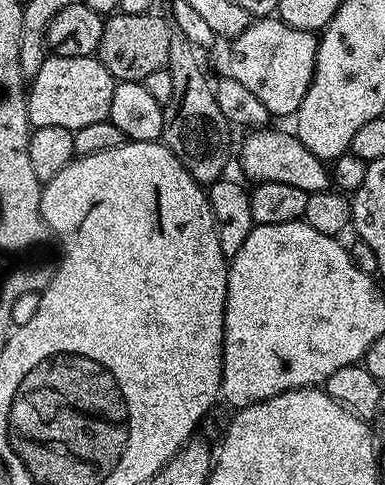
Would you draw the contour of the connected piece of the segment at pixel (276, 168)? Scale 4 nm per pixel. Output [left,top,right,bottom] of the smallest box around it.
[240,126,330,192]

